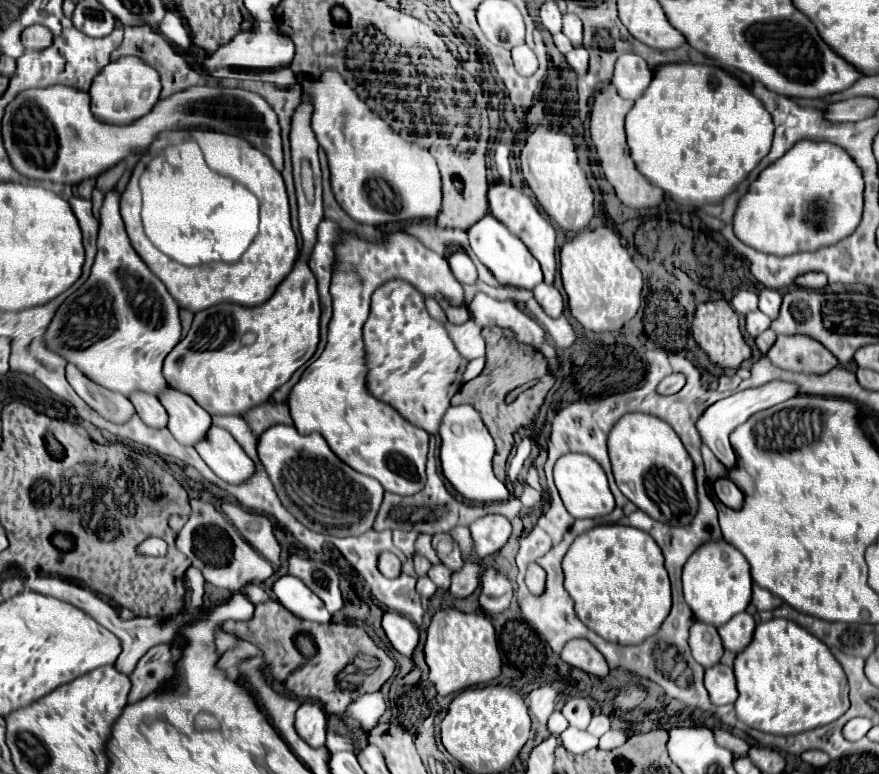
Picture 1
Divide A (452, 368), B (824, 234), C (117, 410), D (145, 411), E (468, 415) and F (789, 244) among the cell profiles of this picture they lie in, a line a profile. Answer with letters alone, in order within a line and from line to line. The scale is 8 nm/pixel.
A
B F
C
D
E

